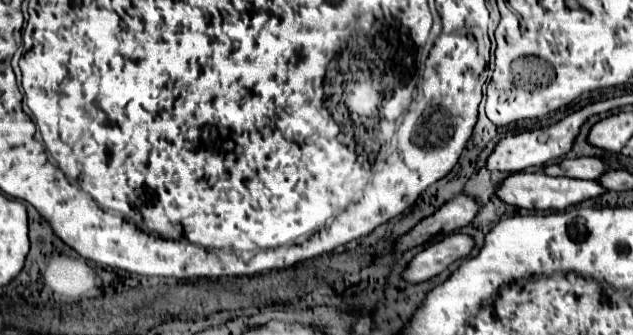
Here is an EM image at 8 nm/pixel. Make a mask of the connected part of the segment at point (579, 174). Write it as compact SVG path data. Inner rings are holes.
M563 158L557 164L549 164L543 168L547 176L567 176L577 180L597 180L607 166L599 158Z

